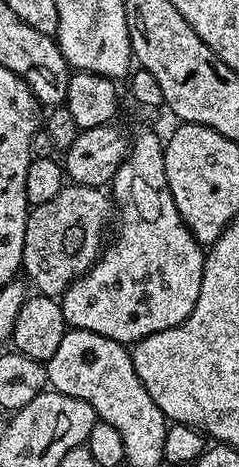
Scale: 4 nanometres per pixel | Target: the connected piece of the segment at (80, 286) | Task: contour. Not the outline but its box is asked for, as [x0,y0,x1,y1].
[60,129,206,347]

